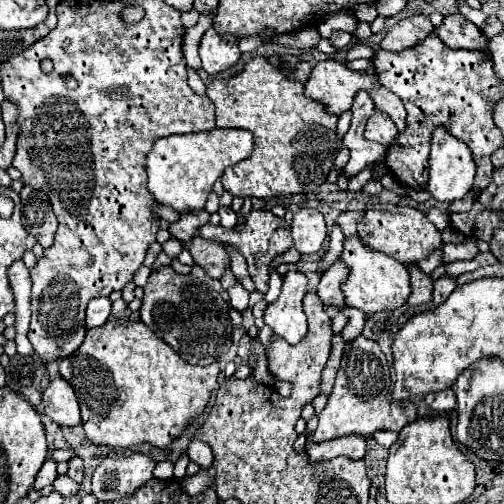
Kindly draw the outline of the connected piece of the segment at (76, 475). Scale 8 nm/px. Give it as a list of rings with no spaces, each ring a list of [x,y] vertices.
[[[74,457],[74,459],[70,459],[68,463],[70,463],[68,477],[72,477],[76,483],[80,483],[82,477],[84,477],[84,463],[82,463],[82,459],[80,459],[80,457]]]

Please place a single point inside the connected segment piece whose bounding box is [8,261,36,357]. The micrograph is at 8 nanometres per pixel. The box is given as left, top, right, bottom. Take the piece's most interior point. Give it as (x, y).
(19, 276)

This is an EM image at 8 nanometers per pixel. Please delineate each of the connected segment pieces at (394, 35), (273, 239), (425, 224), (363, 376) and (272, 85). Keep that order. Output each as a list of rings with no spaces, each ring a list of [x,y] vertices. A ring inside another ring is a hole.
[[[414,15],[414,17],[408,17],[408,19],[400,21],[392,29],[388,29],[388,33],[380,41],[380,47],[384,51],[400,53],[400,51],[410,49],[412,45],[420,43],[430,33],[432,33],[430,19],[426,15]]]
[[[252,209],[250,215],[246,217],[246,223],[240,231],[226,231],[220,237],[222,243],[230,243],[236,251],[240,251],[246,257],[248,263],[248,271],[256,283],[256,291],[266,293],[268,291],[268,279],[270,279],[270,271],[268,265],[272,263],[272,259],[284,251],[288,251],[292,247],[292,237],[290,237],[290,227],[284,219],[272,215],[266,209]]]
[[[372,205],[364,217],[358,223],[358,237],[364,239],[364,245],[372,247],[374,251],[388,253],[390,257],[398,259],[404,265],[418,263],[420,259],[426,259],[432,251],[440,249],[442,235],[440,231],[428,221],[428,217],[414,209],[414,207],[402,207],[402,205]]]
[[[360,335],[356,341],[346,343],[342,365],[338,369],[336,383],[330,393],[330,401],[326,409],[320,413],[318,429],[310,435],[310,439],[314,443],[320,443],[346,437],[352,433],[368,437],[382,429],[400,431],[414,419],[416,419],[416,407],[412,403],[394,401],[390,397],[390,371],[378,343]],[[348,361],[350,361],[350,379],[348,379]]]
[[[254,57],[236,77],[214,79],[208,85],[206,95],[216,105],[216,127],[240,127],[252,131],[254,135],[254,153],[238,165],[226,169],[222,175],[222,185],[228,193],[232,193],[234,197],[268,199],[282,193],[312,193],[320,189],[338,153],[338,139],[334,133],[338,117],[324,113],[322,105],[304,97],[302,83],[282,75],[276,67],[268,63],[268,59]]]

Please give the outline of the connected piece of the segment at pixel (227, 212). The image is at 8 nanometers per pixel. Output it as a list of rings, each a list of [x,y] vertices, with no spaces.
[[[220,207],[220,211],[218,211],[218,215],[220,215],[220,225],[222,227],[226,227],[226,229],[232,229],[234,225],[236,225],[236,213],[230,209],[230,207]]]

